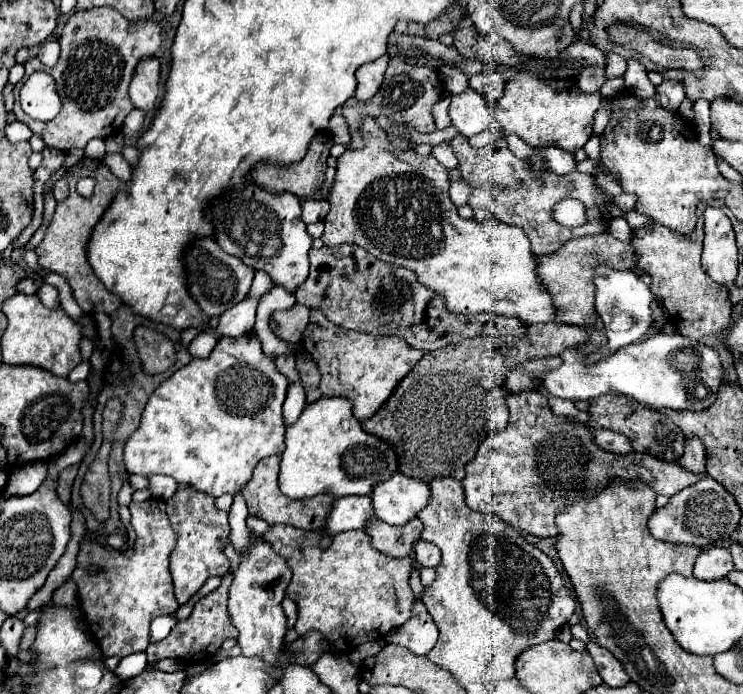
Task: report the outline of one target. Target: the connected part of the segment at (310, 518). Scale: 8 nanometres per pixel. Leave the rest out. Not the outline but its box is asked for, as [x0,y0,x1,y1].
[245,455,333,531]

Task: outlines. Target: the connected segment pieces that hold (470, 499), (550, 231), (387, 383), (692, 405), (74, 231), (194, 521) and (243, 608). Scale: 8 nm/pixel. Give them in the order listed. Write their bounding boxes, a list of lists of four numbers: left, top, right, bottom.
[[463,391,705,537],[451,135,613,257],[303,309,425,421],[533,333,723,411],[37,161,125,315],[167,489,229,605],[229,533,291,663]]

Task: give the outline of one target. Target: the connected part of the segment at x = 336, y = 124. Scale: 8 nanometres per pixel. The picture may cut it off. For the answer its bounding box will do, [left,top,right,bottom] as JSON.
[329,113,351,145]

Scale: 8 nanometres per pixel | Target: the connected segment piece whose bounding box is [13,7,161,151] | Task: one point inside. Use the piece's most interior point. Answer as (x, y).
(100, 49)

